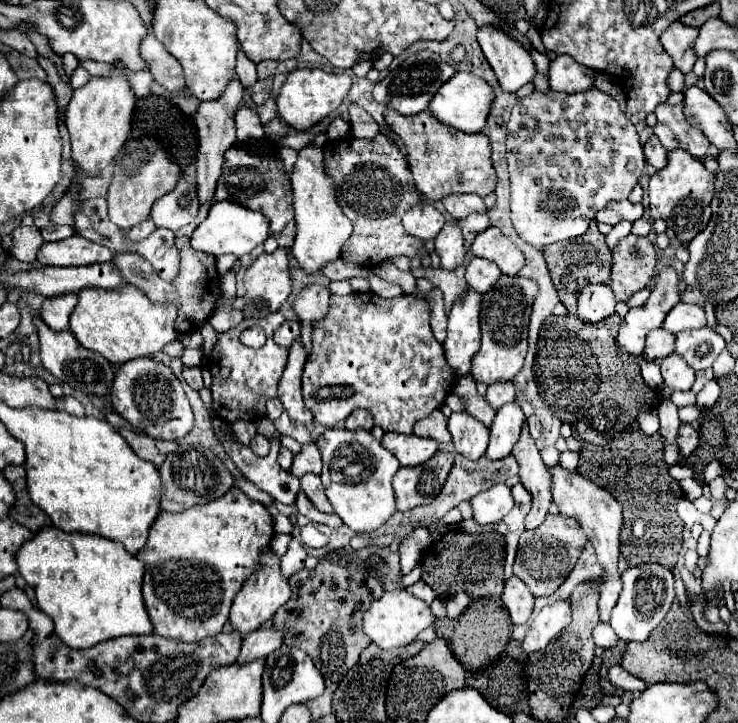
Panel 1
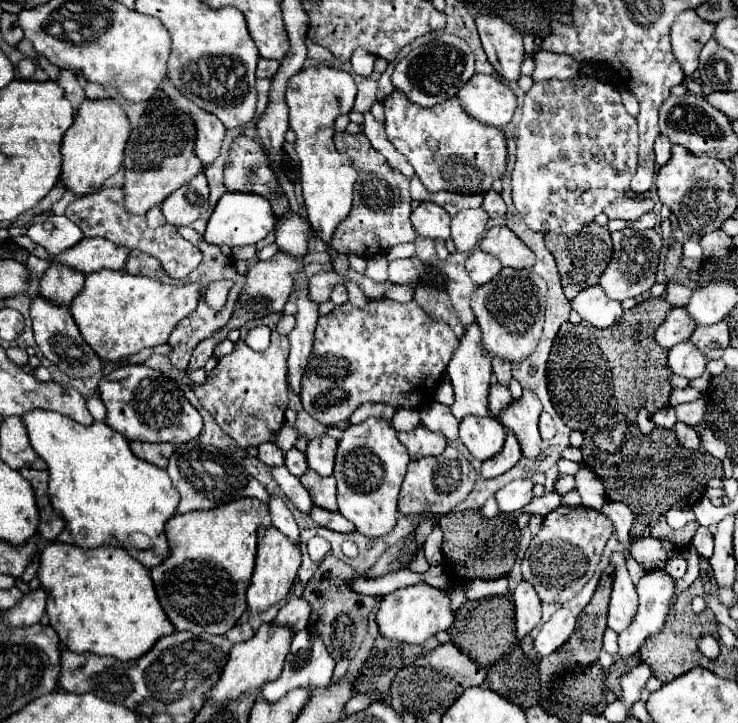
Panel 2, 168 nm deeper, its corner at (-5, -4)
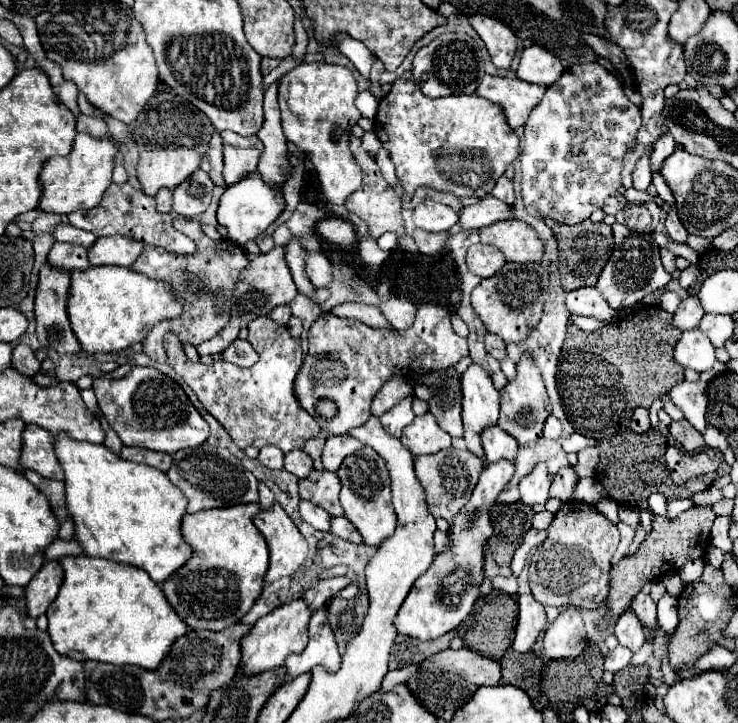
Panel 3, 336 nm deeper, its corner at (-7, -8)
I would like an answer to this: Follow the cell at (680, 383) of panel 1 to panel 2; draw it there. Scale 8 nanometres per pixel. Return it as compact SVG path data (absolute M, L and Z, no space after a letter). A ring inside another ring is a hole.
M682 341L670 349L668 365L676 375L694 379L694 377L700 377L706 369L706 355L690 341Z

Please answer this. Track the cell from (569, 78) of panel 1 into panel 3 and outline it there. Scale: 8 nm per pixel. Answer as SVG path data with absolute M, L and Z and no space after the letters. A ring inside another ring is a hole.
M532 45L532 47L524 49L516 75L522 81L538 83L538 85L546 85L548 87L554 81L558 81L564 71L566 69L564 69L564 65L560 63L558 57L548 53L544 47Z

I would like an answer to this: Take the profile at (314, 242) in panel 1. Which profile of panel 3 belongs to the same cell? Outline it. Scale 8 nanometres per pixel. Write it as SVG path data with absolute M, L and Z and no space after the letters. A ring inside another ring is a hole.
M300 63L280 79L278 103L282 111L282 131L288 141L292 141L300 151L308 153L308 159L318 175L322 199L328 205L344 205L346 199L362 185L362 169L358 167L352 151L348 149L350 127L356 125L356 121L360 119L360 113L354 107L356 95L358 95L358 87L354 75L346 67L338 67L338 65Z

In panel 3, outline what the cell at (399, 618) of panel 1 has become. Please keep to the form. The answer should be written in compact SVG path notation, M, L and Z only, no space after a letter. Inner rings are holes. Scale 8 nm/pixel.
M496 461L486 465L478 485L472 491L470 503L462 507L462 511L454 517L454 533L448 533L454 549L444 555L436 555L430 569L414 583L408 597L404 599L394 627L400 635L410 635L414 639L430 641L452 629L456 629L472 611L474 601L478 599L478 585L482 583L482 549L492 535L492 525L488 519L488 509L496 503L500 491L508 485L516 471L514 461Z

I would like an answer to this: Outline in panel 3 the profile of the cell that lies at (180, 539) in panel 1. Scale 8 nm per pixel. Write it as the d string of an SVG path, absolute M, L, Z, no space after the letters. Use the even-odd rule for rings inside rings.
M250 503L184 515L182 537L194 555L162 583L162 591L192 631L222 631L238 623L262 593L268 547L252 521L260 511L258 503Z

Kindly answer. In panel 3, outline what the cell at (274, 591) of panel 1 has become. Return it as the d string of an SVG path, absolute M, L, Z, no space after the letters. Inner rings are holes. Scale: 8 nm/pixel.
M276 503L270 511L260 511L254 525L264 535L270 549L270 565L264 583L274 583L294 575L306 561L308 543L286 511Z

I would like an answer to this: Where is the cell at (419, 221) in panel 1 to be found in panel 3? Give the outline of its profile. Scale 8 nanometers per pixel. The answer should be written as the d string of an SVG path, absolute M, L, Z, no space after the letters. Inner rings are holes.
M426 199L412 211L412 219L418 229L430 231L430 233L440 233L440 231L448 231L452 225L456 225L458 213L448 205Z

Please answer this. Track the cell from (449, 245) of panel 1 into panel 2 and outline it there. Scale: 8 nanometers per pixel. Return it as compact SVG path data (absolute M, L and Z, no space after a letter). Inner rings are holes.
M482 207L458 211L452 217L452 239L456 243L456 249L470 253L476 247L476 243L480 241L488 219L490 217Z

